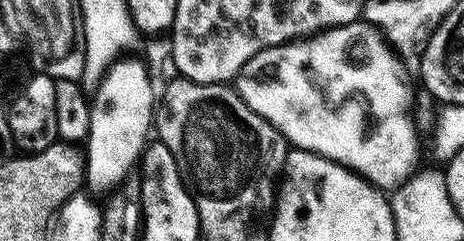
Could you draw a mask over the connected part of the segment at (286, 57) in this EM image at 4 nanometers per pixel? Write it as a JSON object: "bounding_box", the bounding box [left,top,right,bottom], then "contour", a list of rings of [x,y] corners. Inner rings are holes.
{"bounding_box":[235,19,417,191],"contour":[[[358,19],[346,25],[336,25],[335,28],[323,33],[314,34],[311,38],[302,39],[298,42],[290,42],[287,45],[271,47],[259,51],[250,61],[238,71],[235,78],[237,94],[263,119],[267,119],[276,129],[285,136],[286,142],[294,149],[306,149],[317,153],[320,157],[327,157],[337,161],[347,169],[360,174],[361,177],[372,182],[382,191],[392,191],[413,176],[417,165],[417,129],[413,126],[413,117],[409,114],[409,104],[413,101],[413,93],[409,90],[409,77],[405,74],[406,62],[401,60],[392,50],[389,43],[381,36],[378,30],[364,20]]]}

